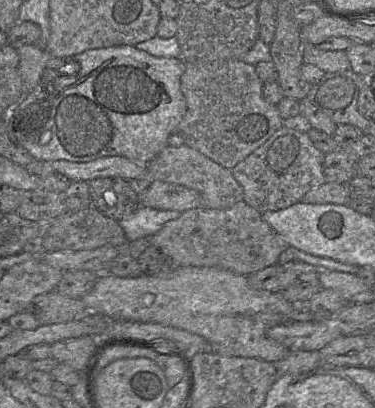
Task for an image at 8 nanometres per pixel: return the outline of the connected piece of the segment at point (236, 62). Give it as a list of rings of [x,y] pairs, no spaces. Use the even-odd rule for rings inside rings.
[[[235,58],[185,62],[180,82],[187,103],[186,113],[178,126],[184,134],[184,145],[199,151],[222,167],[231,170],[283,127],[284,119],[277,106],[263,98],[263,83],[256,73],[255,65]]]

